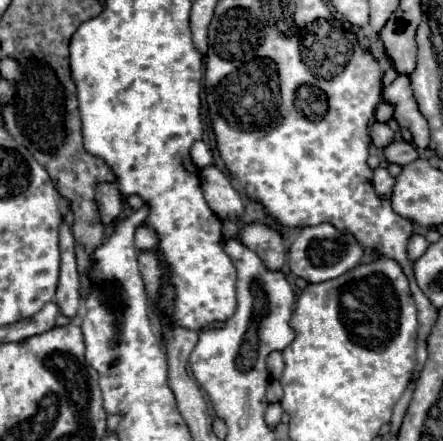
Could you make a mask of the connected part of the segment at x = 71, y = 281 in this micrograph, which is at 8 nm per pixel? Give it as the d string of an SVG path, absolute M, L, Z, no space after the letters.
M66 221L60 225L60 281L58 281L58 307L60 313L74 319L78 315L82 297L80 297L80 277L76 271L76 255L74 255L74 237L72 229Z

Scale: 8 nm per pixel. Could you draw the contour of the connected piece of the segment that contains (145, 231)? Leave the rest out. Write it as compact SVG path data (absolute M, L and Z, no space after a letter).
M142 223L142 225L138 225L138 229L136 229L136 233L134 233L134 247L138 249L138 251L152 251L152 253L160 253L160 239L158 239L158 233L150 227L150 225L146 225L146 223Z

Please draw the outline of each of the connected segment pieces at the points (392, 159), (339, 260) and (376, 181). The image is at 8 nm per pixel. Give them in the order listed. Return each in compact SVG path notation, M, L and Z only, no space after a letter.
M394 141L384 149L384 157L388 159L388 163L396 163L404 167L418 157L418 152L406 141Z
M320 223L302 229L300 237L290 245L288 265L296 277L306 279L308 283L322 283L328 279L336 279L346 271L350 271L352 267L356 267L362 261L362 255L364 247L350 231L338 229L332 223Z
M378 167L378 169L374 171L372 185L374 185L374 191L376 191L378 197L382 197L382 199L390 199L390 195L392 195L392 187L394 187L394 177L390 177L386 169Z

